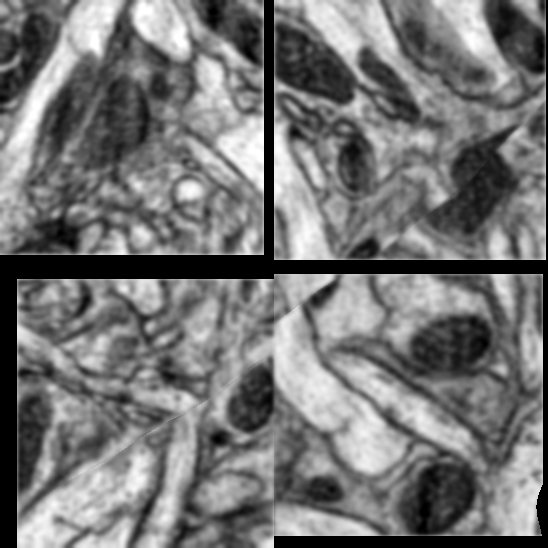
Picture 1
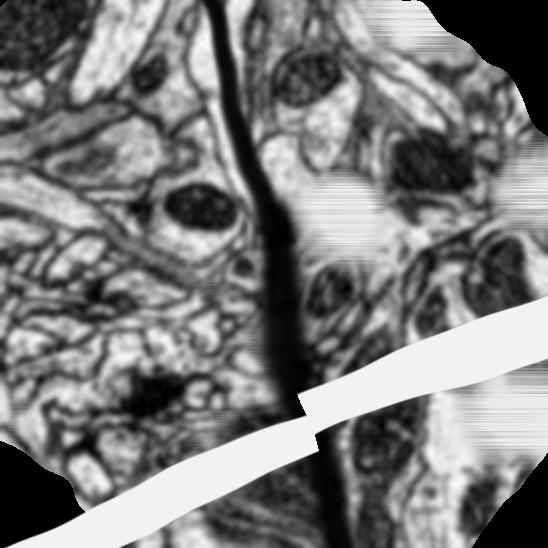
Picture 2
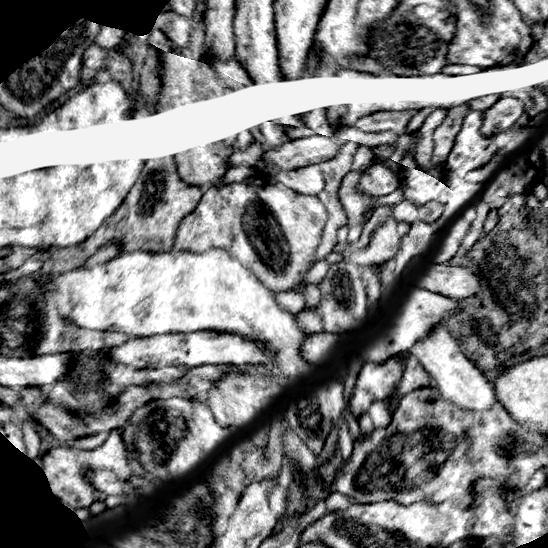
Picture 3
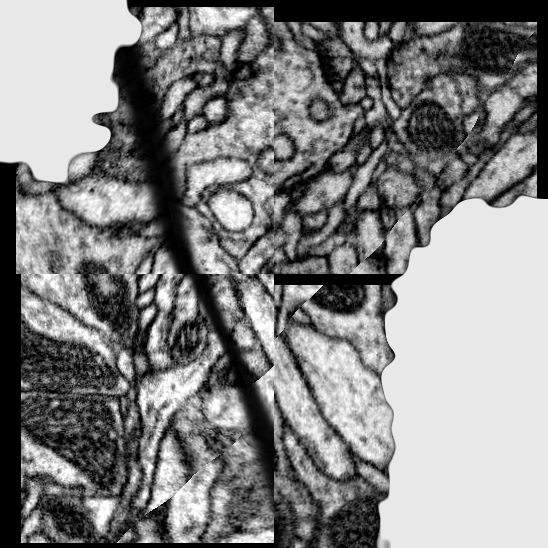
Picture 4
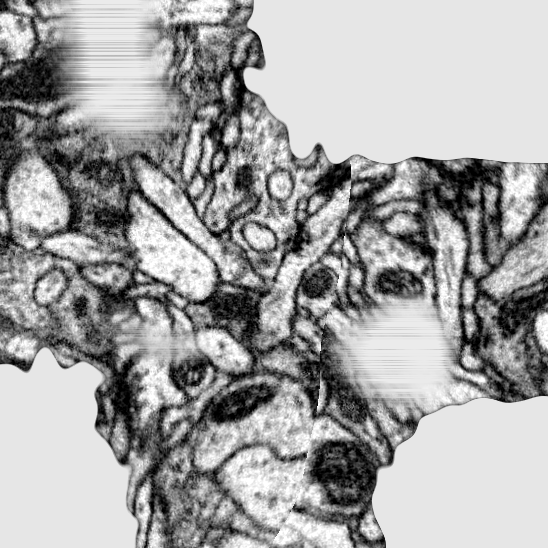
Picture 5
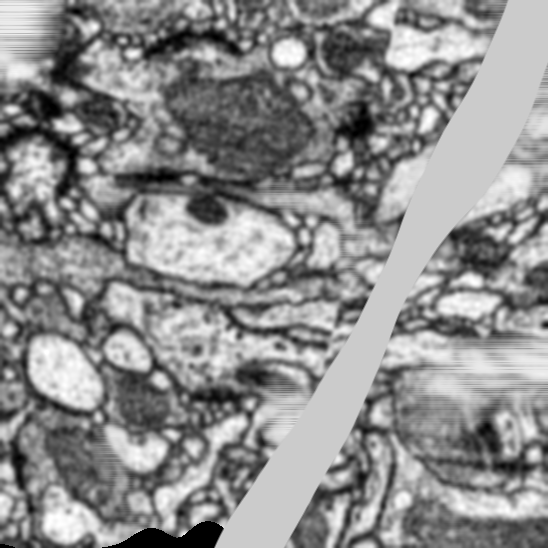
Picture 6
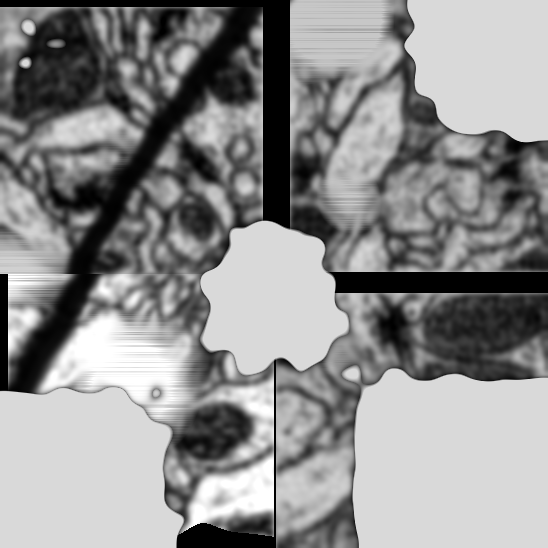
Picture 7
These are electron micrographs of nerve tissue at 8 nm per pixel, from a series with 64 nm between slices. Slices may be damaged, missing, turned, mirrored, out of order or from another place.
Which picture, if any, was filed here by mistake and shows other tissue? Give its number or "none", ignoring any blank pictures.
6

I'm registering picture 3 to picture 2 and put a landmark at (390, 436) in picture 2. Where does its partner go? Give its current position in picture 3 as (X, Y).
(404, 468)

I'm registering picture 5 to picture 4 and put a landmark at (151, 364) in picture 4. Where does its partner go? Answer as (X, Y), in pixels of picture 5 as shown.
(145, 396)

